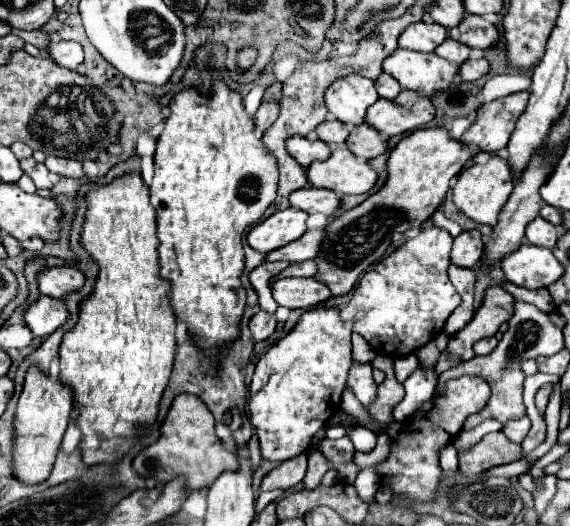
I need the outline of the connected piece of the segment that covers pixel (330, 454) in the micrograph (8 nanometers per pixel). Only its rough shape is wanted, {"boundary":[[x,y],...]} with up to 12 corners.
{"boundary":[[349,436],[323,440],[319,450],[347,484],[355,482],[359,468]]}

